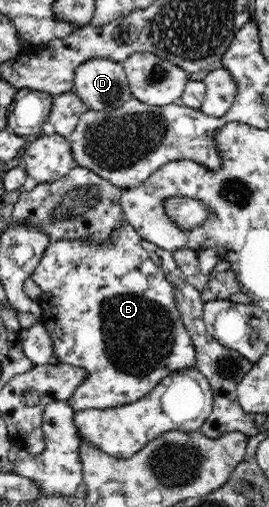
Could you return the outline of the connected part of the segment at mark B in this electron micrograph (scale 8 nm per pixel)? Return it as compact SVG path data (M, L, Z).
M121 222L119 228L111 230L111 236L106 238L105 242L87 236L81 240L68 238L51 243L47 246L42 260L39 261L38 268L31 273L30 277L40 288L41 296L37 300L41 304L42 311L40 322L46 327L53 339L54 354L57 355L58 362L72 364L84 368L88 372L82 383L75 389L74 394L65 400L74 411L89 408L113 409L125 404L137 403L140 398L149 394L165 376L171 374L171 371L179 370L180 367L196 366L196 350L191 335L184 328L180 312L176 308L173 285L167 280L166 274L154 262L151 262L147 251L142 247L142 236L139 236L131 224Z

